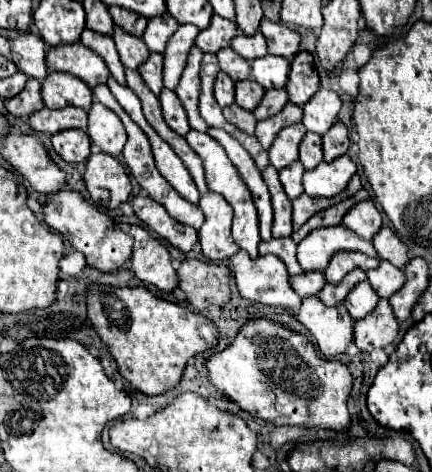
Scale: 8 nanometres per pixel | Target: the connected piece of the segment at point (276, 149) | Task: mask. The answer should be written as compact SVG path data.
M301 122L287 126L279 132L279 136L275 138L275 142L269 148L269 160L277 170L293 164L299 158L299 144L301 144L305 132L307 130L303 128Z

